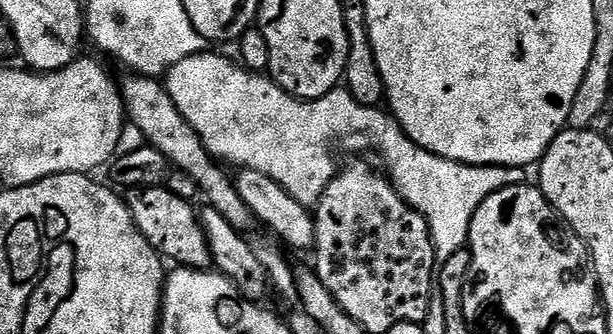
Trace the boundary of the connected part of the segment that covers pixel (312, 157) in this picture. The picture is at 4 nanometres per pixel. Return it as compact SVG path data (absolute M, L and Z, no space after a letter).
M211 50L182 58L182 62L178 62L166 73L166 87L170 98L174 98L182 118L186 118L186 122L190 122L190 126L194 126L196 133L204 139L206 150L211 156L221 162L229 160L236 164L237 169L258 170L274 178L274 182L278 182L278 186L282 186L282 190L290 193L299 204L315 206L320 203L326 186L330 186L338 171L336 156L332 153L336 144L352 144L359 136L368 136L368 144L380 155L379 163L392 181L394 190L410 207L418 210L422 218L426 218L428 229L432 231L434 254L437 261L442 262L450 258L450 254L465 251L474 214L478 206L482 206L482 202L490 198L490 194L525 183L526 172L523 168L463 164L435 156L430 150L414 143L402 130L395 116L380 106L362 106L343 87L338 86L333 92L317 100L300 100L280 89L275 80L267 75L250 72L243 64L232 60Z

